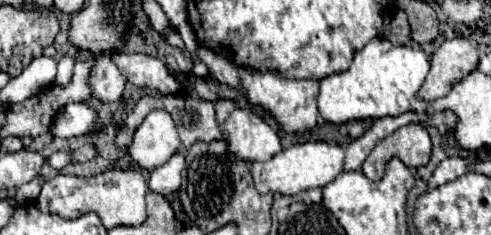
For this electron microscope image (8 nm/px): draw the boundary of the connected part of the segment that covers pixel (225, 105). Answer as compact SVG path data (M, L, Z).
M218 100L218 102L214 102L214 108L216 108L218 124L220 124L220 126L224 126L226 118L232 114L232 110L234 110L236 106L234 106L234 102L232 102L232 100Z

